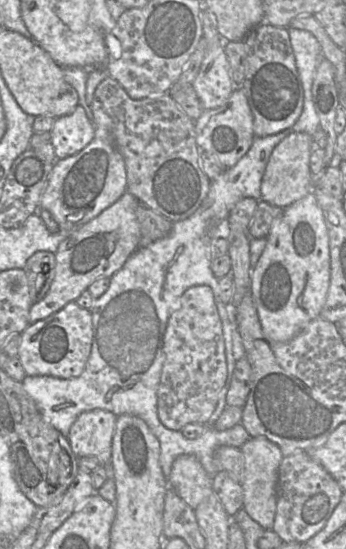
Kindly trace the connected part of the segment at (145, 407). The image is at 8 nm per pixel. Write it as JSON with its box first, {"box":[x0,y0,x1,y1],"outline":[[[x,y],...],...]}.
{"box":[21,28,322,479],"outline":[[[289,28],[289,36],[304,91],[303,110],[296,123],[277,134],[255,137],[248,152],[235,166],[226,168],[218,177],[211,179],[207,197],[189,218],[174,222],[166,237],[147,247],[138,248],[110,278],[109,288],[94,300],[90,310],[93,324],[92,350],[80,376],[62,379],[27,375],[21,382],[45,421],[64,436],[68,436],[76,419],[87,411],[102,409],[117,416],[132,414],[140,417],[159,440],[159,462],[167,479],[173,462],[181,455],[195,456],[205,471],[213,476],[218,471],[214,463],[215,450],[223,445],[241,448],[250,438],[240,423],[223,431],[207,425],[204,433],[195,439],[184,437],[180,430],[168,429],[158,416],[158,388],[166,359],[164,334],[170,315],[180,307],[183,293],[197,285],[208,285],[213,290],[215,301],[221,299],[219,279],[211,268],[213,258],[210,228],[227,219],[238,201],[249,197],[261,200],[262,178],[271,153],[281,140],[292,132],[305,132],[313,136],[320,128],[313,83],[322,58],[321,45],[306,30]]]}

